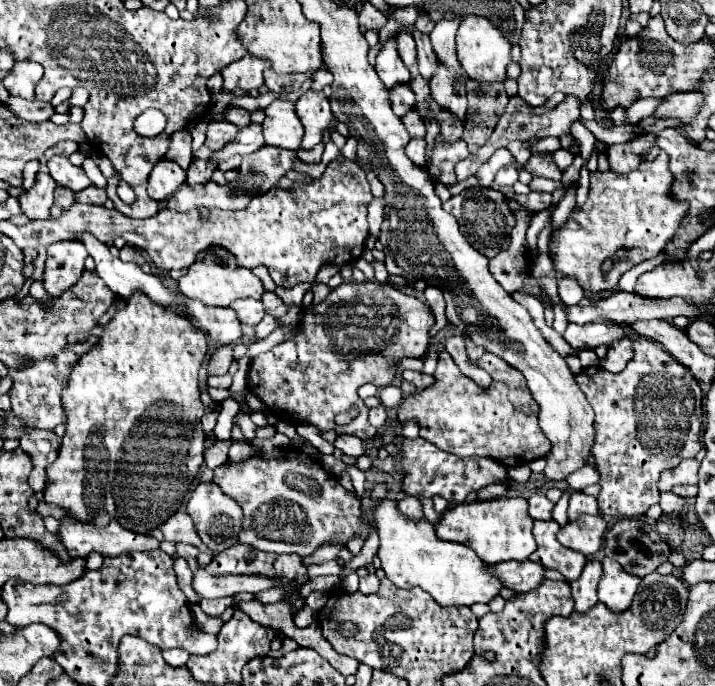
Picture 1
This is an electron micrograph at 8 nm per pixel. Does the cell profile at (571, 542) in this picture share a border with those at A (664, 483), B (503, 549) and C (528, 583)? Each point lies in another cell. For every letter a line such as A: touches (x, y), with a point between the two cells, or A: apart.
A: apart
B: apart
C: apart

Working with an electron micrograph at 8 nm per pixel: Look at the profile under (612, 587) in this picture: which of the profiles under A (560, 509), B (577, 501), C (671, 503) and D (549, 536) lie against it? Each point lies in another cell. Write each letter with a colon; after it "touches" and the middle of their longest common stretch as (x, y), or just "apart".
A: apart
B: apart
C: apart
D: apart

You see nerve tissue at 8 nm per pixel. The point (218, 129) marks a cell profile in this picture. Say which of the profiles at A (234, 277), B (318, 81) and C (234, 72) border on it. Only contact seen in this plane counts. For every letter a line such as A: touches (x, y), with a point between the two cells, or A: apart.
A: apart
B: apart
C: apart

